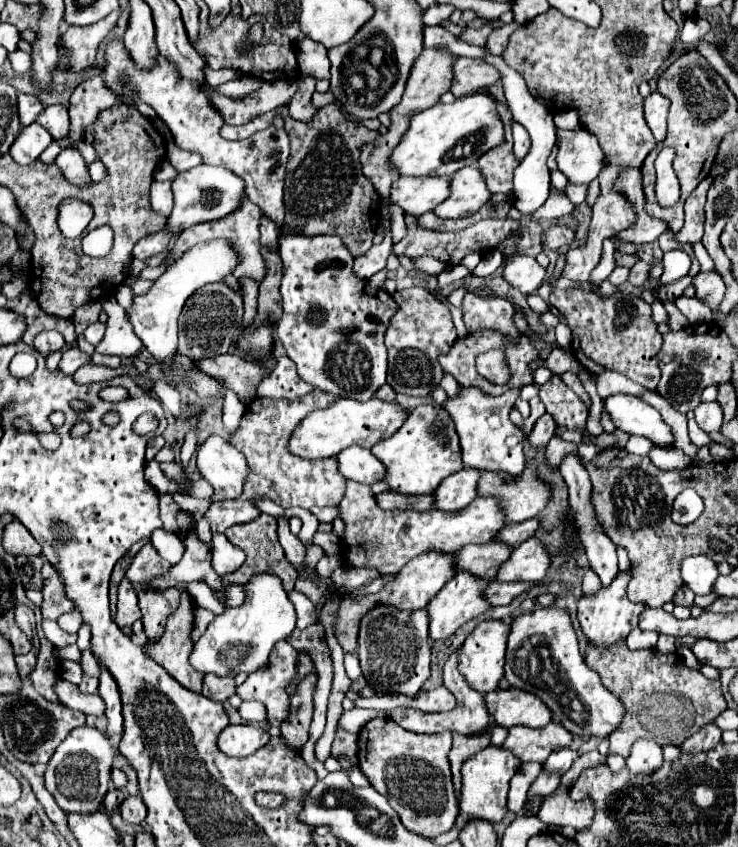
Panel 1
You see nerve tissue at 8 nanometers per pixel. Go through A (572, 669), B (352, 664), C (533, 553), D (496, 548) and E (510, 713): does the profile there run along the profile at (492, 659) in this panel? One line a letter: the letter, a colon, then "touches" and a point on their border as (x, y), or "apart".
A: touches (505, 651)
B: apart
C: apart
D: apart
E: touches (491, 690)

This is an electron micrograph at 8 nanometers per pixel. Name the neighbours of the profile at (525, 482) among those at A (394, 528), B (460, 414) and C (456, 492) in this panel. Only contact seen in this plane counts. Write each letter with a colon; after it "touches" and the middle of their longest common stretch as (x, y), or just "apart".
A: touches (498, 505)
B: touches (506, 474)
C: touches (476, 484)

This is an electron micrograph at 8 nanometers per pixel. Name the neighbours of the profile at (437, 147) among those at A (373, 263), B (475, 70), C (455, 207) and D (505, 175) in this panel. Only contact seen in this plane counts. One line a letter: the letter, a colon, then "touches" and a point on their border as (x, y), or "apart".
A: apart
B: touches (467, 94)
C: touches (461, 169)
D: touches (503, 134)

